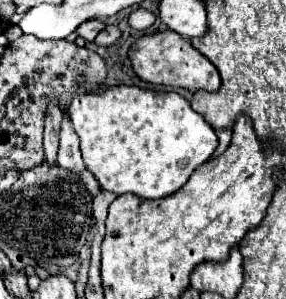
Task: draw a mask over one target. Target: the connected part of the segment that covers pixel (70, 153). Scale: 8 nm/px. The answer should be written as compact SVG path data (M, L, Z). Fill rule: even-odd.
M68 104L62 106L62 114L64 114L64 118L62 118L62 128L60 128L60 150L58 150L56 164L66 170L72 170L76 174L82 174L86 170L86 166L80 156L80 140L76 138L76 132L74 132L70 116L68 116Z

